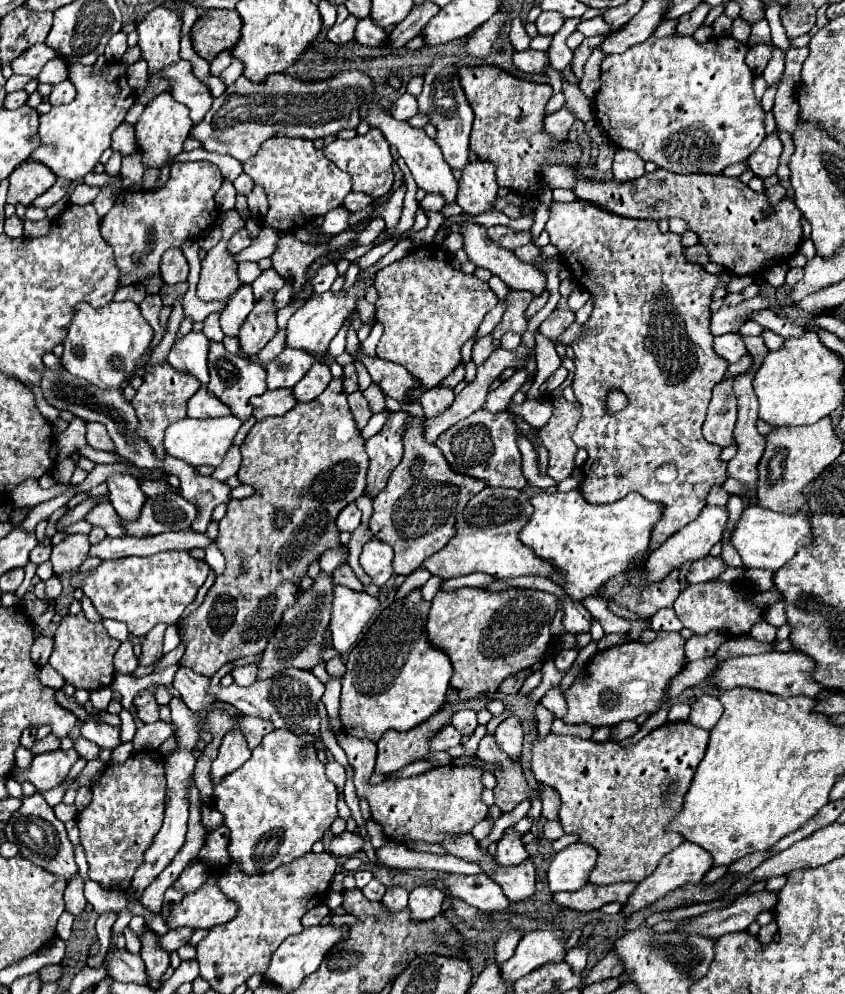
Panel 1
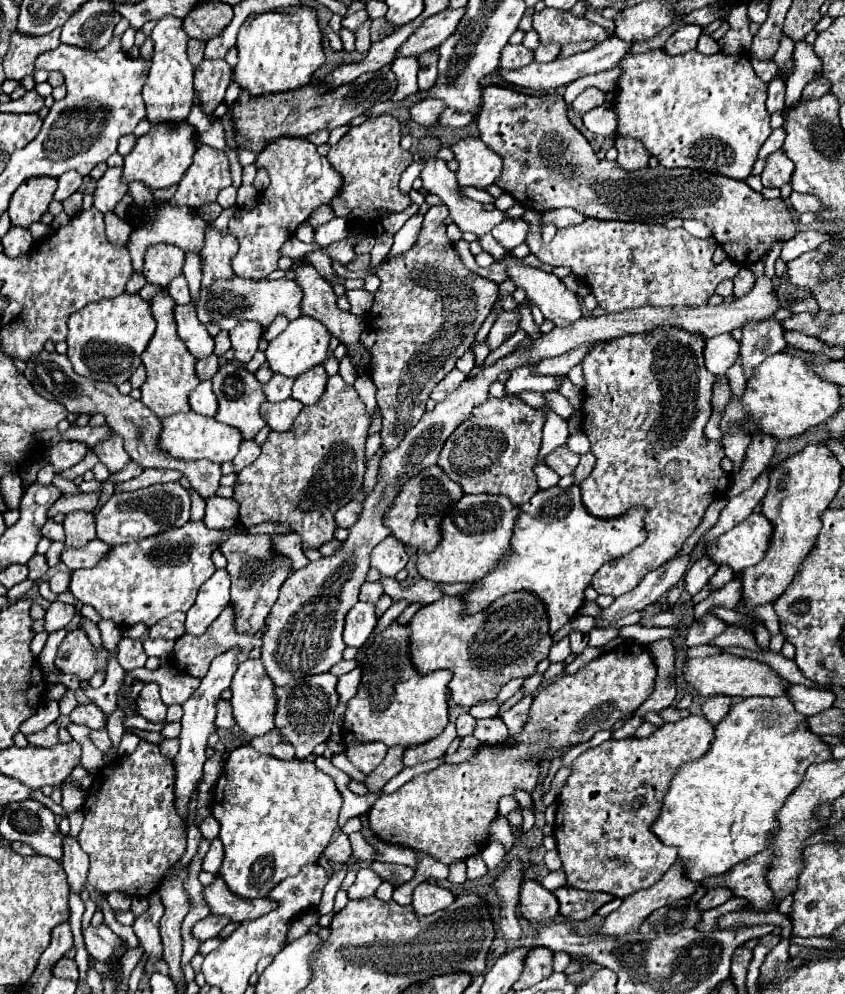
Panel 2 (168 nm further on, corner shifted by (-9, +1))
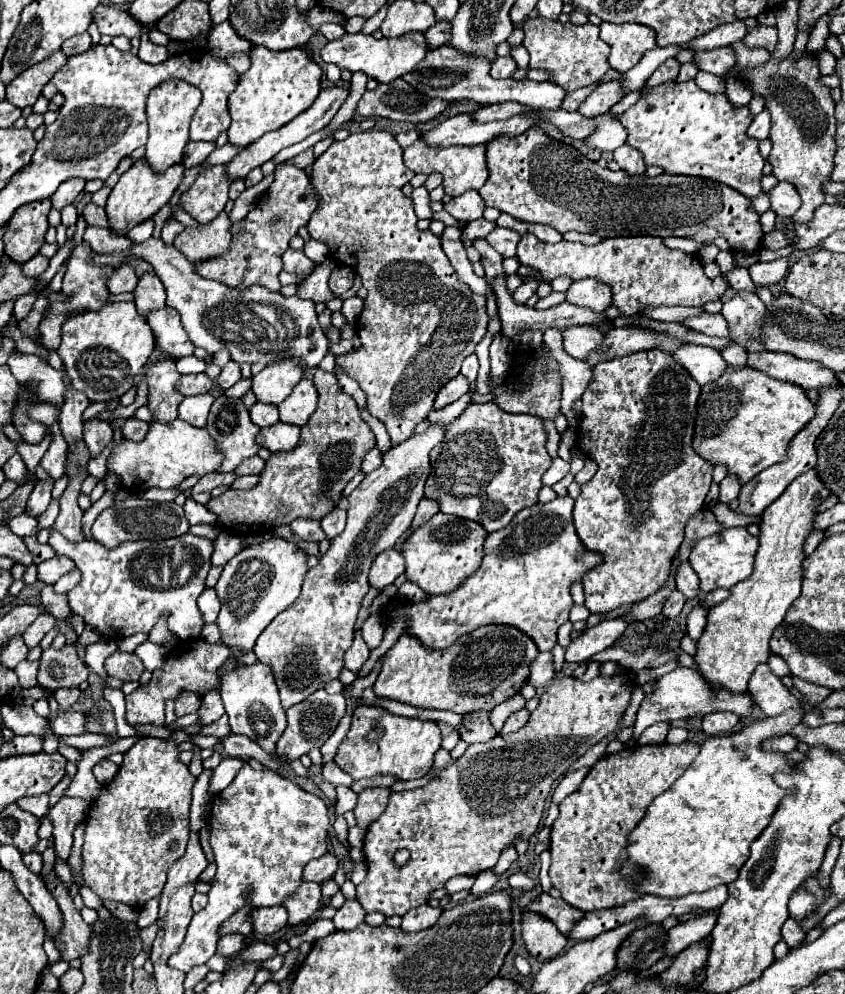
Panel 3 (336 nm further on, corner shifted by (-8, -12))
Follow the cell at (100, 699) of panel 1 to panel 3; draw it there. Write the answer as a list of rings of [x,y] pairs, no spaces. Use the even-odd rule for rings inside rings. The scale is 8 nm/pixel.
[[[60,710],[56,718],[52,718],[52,730],[60,736],[70,736],[70,734],[86,734],[86,716],[82,712],[70,712],[70,710]]]

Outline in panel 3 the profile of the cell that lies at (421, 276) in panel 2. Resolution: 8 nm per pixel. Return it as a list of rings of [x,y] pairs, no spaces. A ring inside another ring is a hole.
[[[384,130],[354,132],[342,142],[334,142],[312,166],[312,186],[320,196],[320,206],[308,222],[312,238],[330,246],[330,256],[358,274],[368,288],[364,310],[356,322],[362,348],[352,350],[336,358],[336,366],[342,366],[360,388],[366,392],[368,410],[388,430],[392,446],[402,444],[414,434],[414,428],[430,414],[432,404],[440,388],[460,374],[462,360],[474,352],[478,342],[486,336],[488,314],[486,298],[474,294],[464,282],[458,280],[448,256],[442,250],[440,236],[432,230],[416,228],[416,214],[412,200],[402,194],[402,187],[414,176],[404,166],[402,148],[394,134]]]

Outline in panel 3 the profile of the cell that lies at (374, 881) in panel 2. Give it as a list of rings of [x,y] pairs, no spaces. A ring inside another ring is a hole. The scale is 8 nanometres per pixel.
[[[352,898],[352,900],[344,902],[344,906],[336,912],[336,916],[332,920],[336,924],[336,930],[350,930],[350,928],[358,926],[364,920],[364,916],[366,916],[366,912],[360,906],[358,898]]]

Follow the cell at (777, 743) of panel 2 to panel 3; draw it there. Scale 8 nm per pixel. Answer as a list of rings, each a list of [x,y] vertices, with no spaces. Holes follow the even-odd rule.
[[[790,710],[788,714],[780,714],[776,718],[762,718],[754,724],[742,728],[740,732],[728,736],[712,736],[702,744],[698,758],[690,764],[690,768],[660,794],[650,806],[644,820],[630,834],[628,846],[628,864],[624,864],[622,874],[632,876],[636,870],[644,870],[650,874],[638,888],[646,894],[656,894],[664,898],[680,898],[692,892],[704,892],[710,886],[730,884],[738,870],[750,856],[750,844],[762,834],[768,826],[772,814],[780,806],[780,800],[792,794],[792,788],[782,788],[774,782],[776,772],[792,774],[798,770],[798,764],[788,758],[786,752],[768,752],[762,744],[768,738],[784,736],[794,726],[800,724],[800,714]]]

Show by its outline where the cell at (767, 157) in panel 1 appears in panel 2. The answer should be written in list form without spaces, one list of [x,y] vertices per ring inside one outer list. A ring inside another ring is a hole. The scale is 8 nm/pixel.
[[[779,149],[773,155],[767,157],[767,165],[761,173],[761,181],[765,187],[783,187],[785,183],[791,183],[793,175],[793,161],[785,157],[785,153]]]

